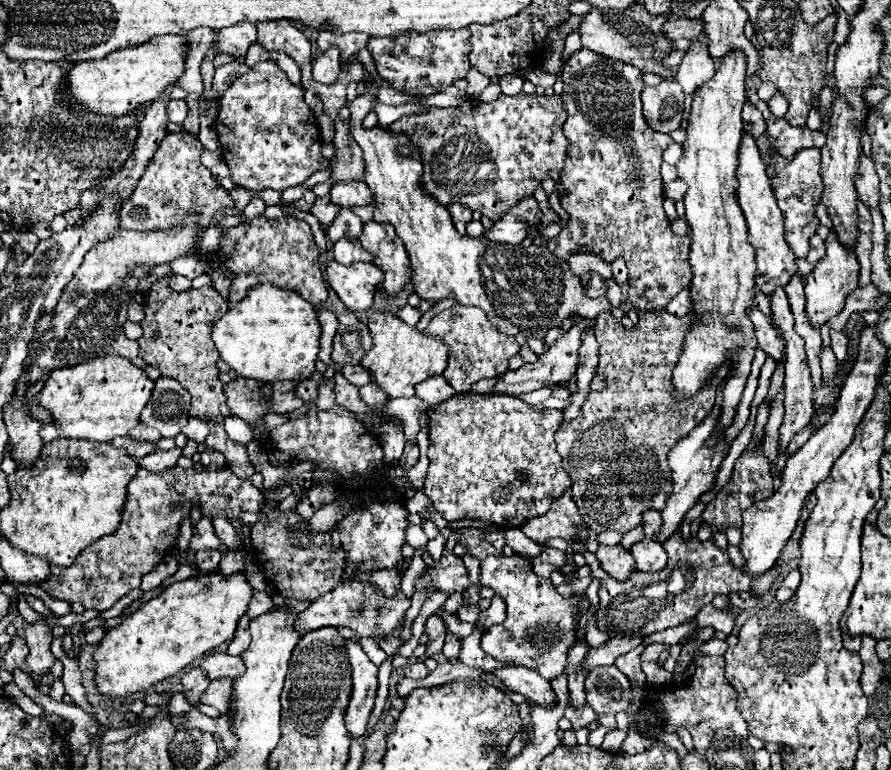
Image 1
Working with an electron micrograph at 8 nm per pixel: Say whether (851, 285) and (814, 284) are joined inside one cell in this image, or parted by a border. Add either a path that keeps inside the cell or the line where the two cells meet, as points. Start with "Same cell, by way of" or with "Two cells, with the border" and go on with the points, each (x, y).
Same cell, by way of (830, 299), (813, 286)

